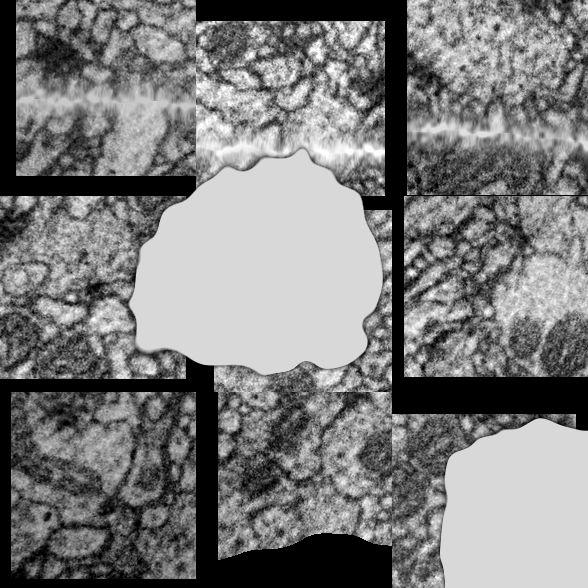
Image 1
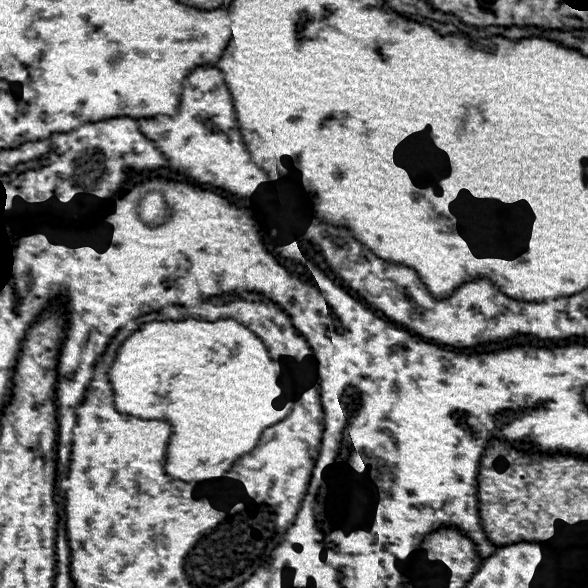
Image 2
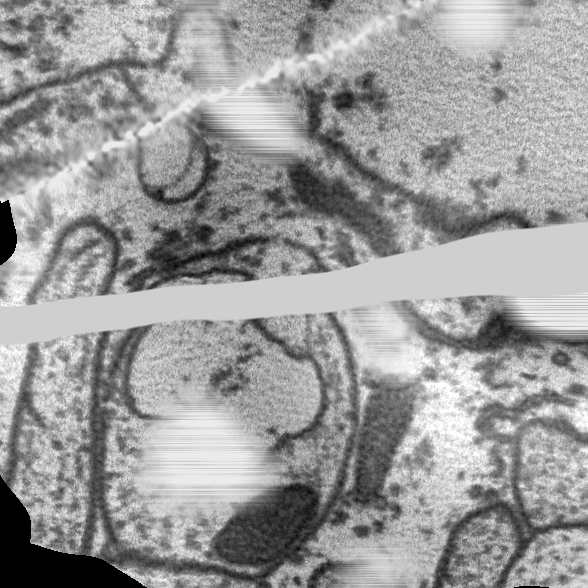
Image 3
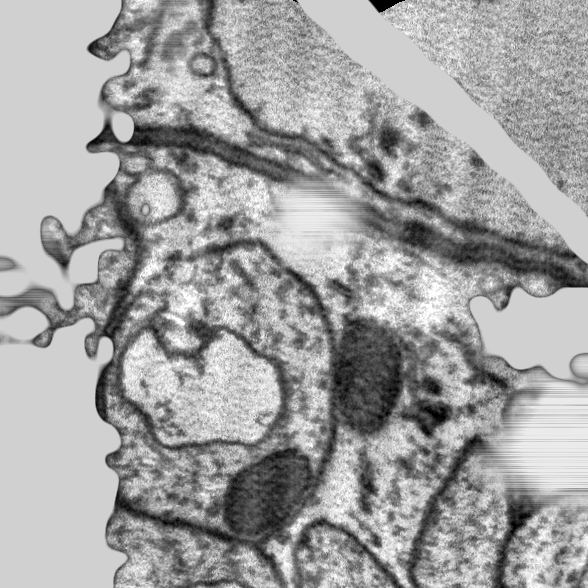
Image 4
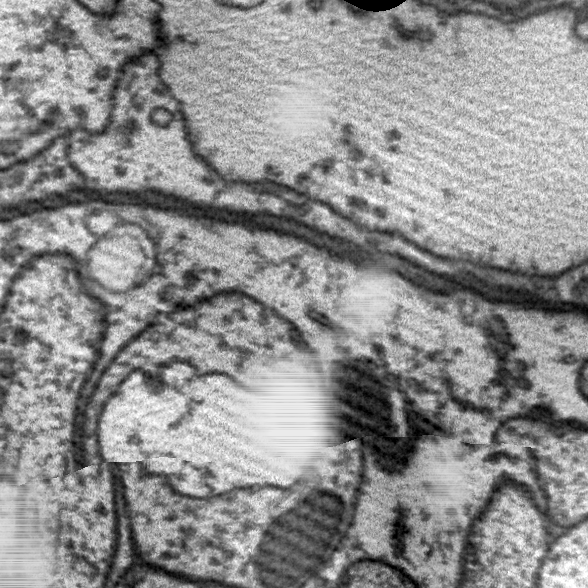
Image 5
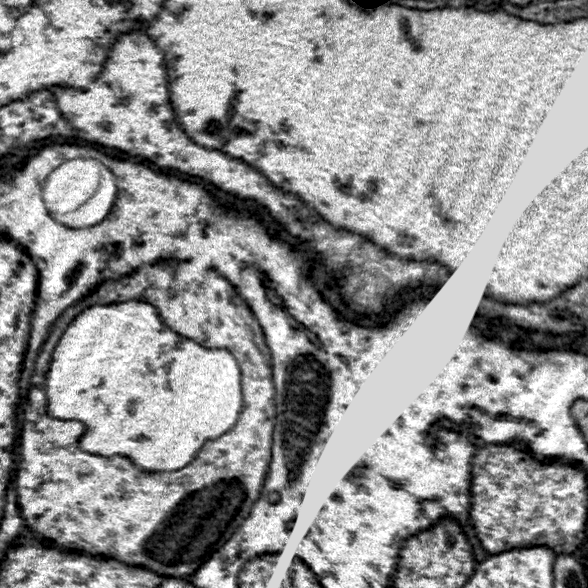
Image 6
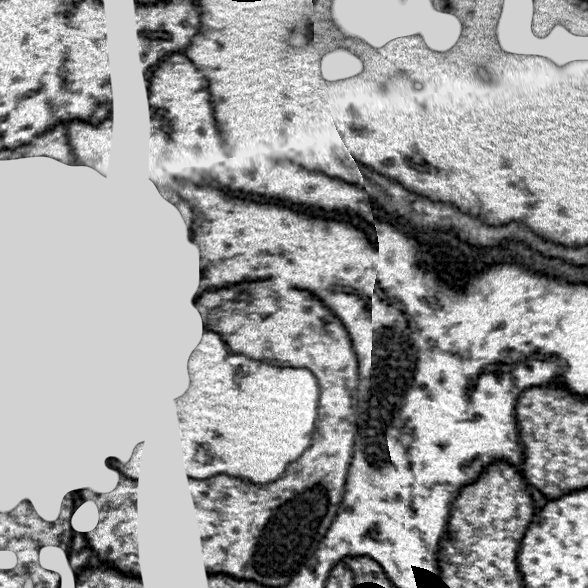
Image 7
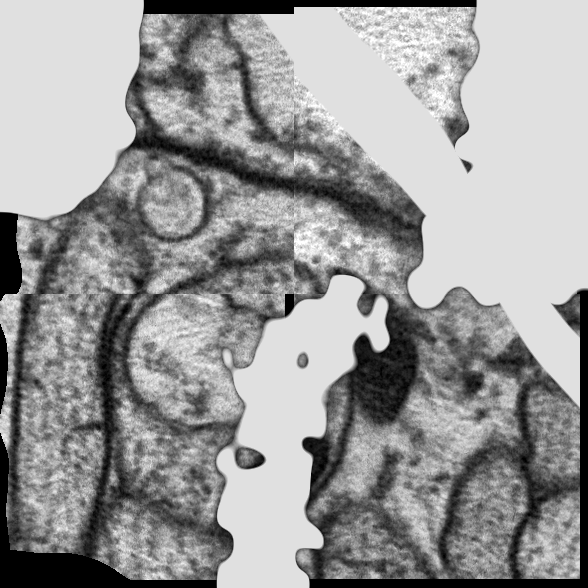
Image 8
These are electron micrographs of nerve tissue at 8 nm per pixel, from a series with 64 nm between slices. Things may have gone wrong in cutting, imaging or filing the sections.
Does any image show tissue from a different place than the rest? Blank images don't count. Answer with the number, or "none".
1

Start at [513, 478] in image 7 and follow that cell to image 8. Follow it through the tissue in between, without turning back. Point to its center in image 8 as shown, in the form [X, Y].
[479, 549]

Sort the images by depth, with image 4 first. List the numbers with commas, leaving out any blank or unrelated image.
4, 5, 8, 7, 6, 3, 2

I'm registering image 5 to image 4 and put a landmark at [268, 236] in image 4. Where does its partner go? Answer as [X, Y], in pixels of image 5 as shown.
[245, 278]

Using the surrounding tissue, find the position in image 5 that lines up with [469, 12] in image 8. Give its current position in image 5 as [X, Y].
[359, 101]

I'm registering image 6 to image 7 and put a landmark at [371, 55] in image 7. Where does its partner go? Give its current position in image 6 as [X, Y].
[329, 66]

